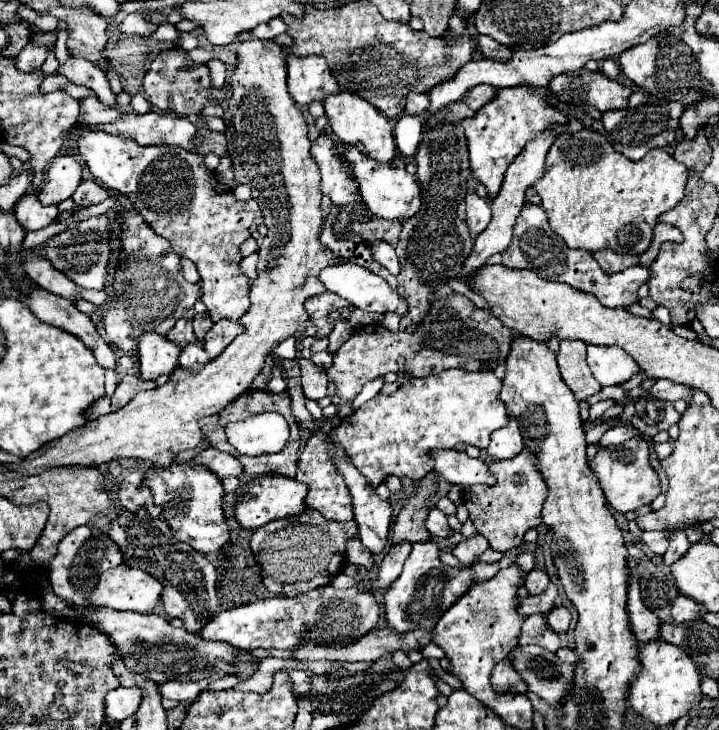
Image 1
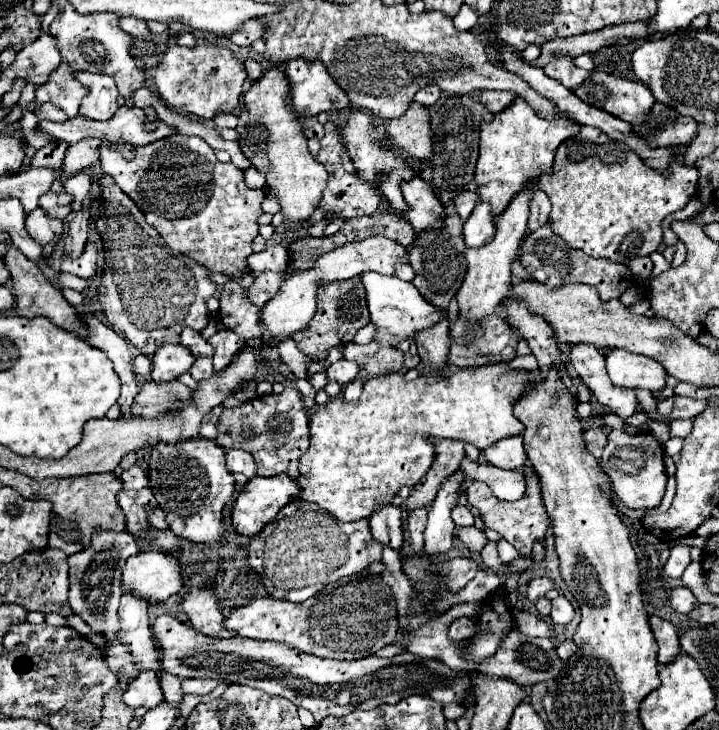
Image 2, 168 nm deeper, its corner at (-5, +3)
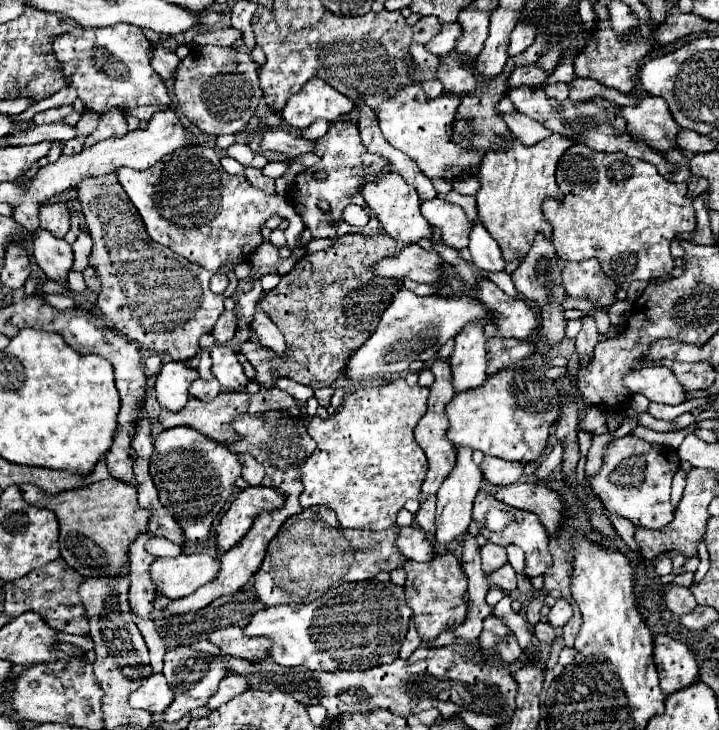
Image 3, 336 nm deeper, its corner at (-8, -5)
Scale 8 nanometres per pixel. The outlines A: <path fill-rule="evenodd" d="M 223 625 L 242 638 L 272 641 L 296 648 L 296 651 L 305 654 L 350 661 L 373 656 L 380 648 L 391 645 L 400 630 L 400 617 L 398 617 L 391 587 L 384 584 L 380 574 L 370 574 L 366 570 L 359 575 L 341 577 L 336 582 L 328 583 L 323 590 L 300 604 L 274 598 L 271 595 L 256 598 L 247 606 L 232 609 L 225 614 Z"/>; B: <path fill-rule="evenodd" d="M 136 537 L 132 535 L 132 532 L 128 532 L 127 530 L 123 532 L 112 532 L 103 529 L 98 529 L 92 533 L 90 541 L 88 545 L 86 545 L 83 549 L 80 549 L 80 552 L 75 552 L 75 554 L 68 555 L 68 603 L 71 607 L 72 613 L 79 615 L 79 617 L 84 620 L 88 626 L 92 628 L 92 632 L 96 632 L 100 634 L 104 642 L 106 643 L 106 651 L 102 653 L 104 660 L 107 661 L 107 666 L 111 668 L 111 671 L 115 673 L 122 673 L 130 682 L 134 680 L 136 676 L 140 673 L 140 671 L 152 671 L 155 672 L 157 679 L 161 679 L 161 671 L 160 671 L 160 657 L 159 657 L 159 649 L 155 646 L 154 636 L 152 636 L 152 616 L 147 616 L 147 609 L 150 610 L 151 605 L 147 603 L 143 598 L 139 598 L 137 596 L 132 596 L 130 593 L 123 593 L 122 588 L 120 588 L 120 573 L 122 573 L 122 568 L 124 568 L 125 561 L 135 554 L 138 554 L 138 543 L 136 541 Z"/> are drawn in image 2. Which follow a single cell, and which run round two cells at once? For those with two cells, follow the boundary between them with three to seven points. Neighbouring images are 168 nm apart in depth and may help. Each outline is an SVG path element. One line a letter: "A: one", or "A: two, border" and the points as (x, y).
A: one
B: two, border (124, 593), (119, 599), (118, 629), (115, 638), (127, 649), (140, 670)

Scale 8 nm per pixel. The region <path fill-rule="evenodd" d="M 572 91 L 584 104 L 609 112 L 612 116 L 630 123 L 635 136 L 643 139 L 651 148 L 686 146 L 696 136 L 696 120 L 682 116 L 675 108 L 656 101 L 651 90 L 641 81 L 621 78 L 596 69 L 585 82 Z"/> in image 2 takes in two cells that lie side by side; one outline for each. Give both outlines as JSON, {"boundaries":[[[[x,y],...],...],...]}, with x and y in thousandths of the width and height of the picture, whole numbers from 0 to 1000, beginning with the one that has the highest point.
{"boundaries":[[[[833,95],[825,97],[825,101],[814,112],[796,125],[803,134],[811,137],[812,142],[847,153],[851,159],[858,159],[860,163],[869,164],[873,168],[894,166],[897,156],[905,151],[907,142],[912,140],[905,123],[892,111],[864,107]]],[[[912,138],[894,166],[876,168],[879,181],[905,203],[958,199],[968,186],[968,164],[949,159],[939,148]]]]}

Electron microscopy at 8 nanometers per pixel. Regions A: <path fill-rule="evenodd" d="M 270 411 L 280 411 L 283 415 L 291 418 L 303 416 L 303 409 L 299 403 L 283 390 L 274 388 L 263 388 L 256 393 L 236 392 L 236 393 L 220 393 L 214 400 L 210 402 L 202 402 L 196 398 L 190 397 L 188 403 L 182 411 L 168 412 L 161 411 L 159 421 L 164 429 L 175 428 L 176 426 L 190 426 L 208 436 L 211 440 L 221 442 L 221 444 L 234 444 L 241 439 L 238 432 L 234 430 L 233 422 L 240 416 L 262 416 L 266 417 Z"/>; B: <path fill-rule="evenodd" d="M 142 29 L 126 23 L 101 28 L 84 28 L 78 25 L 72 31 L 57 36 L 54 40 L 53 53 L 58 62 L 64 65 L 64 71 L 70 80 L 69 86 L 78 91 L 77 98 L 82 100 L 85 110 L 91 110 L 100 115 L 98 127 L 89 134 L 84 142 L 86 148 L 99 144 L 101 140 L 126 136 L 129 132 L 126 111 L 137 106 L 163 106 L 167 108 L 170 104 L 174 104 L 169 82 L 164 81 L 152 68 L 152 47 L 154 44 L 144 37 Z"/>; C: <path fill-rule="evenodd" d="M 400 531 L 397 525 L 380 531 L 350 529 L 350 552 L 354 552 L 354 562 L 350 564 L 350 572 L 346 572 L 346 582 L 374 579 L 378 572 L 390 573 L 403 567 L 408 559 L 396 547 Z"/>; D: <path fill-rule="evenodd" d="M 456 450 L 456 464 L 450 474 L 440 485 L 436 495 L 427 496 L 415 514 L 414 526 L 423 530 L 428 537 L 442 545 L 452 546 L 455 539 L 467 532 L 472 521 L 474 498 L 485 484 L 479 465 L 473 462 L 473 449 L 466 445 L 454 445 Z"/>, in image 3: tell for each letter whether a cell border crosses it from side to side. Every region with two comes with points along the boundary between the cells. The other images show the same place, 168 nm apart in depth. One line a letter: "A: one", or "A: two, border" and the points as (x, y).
A: one
B: two, border (125, 111), (119, 107), (113, 107), (104, 111), (101, 115)
C: one
D: two, border (435, 495), (436, 507), (433, 538)

